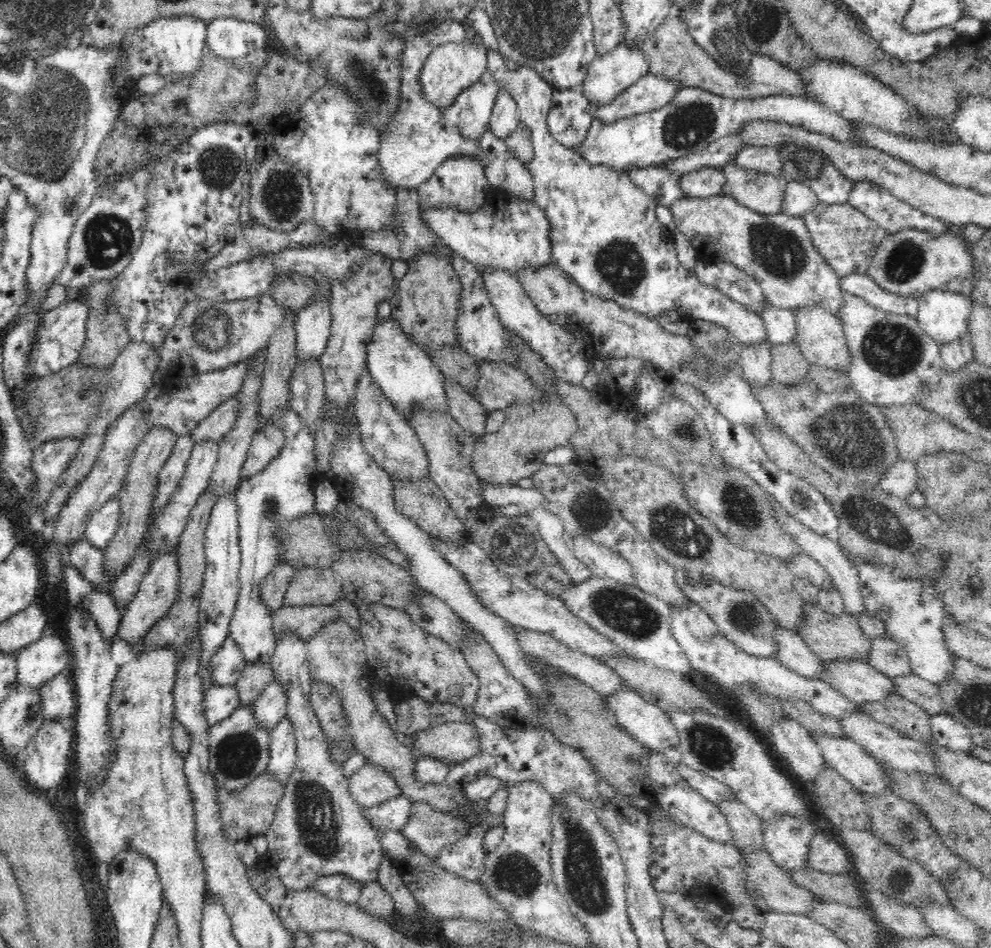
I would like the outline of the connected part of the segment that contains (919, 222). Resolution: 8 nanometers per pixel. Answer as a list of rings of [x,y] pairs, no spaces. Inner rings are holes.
[[[857,181],[854,183],[854,188],[852,188],[850,196],[848,196],[847,203],[850,206],[854,206],[854,209],[860,211],[860,213],[866,215],[868,219],[876,222],[876,225],[880,229],[884,229],[888,234],[895,234],[905,229],[913,229],[927,231],[940,236],[940,234],[948,232],[951,227],[951,225],[946,225],[940,219],[924,215],[922,210],[916,209],[911,204],[908,204],[908,202],[896,199],[896,196],[888,192],[887,189],[882,189],[869,181]]]

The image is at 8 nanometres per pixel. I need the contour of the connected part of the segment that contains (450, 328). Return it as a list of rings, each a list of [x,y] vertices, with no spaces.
[[[420,252],[420,256],[414,256],[407,262],[409,267],[399,282],[399,291],[389,302],[390,317],[425,351],[436,350],[440,346],[456,346],[459,344],[456,318],[460,312],[463,285],[452,262],[429,252]]]

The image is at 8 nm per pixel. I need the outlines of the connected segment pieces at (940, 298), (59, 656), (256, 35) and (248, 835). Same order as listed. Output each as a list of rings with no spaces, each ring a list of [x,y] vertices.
[[[932,290],[917,302],[919,309],[915,319],[939,345],[950,344],[968,335],[968,316],[973,303],[970,297]]]
[[[58,634],[42,636],[17,653],[17,681],[35,690],[70,666],[69,651]]]
[[[216,18],[207,24],[205,46],[218,58],[240,58],[252,50],[264,49],[266,30],[255,22]]]
[[[268,771],[254,778],[244,790],[224,790],[216,785],[218,791],[218,803],[220,803],[220,821],[222,831],[233,845],[237,840],[249,840],[258,835],[264,835],[274,820],[278,802],[282,798],[285,785],[277,782]]]

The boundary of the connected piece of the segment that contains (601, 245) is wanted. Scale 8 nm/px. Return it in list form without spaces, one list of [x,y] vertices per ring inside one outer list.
[[[489,49],[488,51],[487,68],[492,73],[492,76],[496,79],[499,86],[501,86],[501,88],[505,88],[507,93],[516,101],[517,111],[521,123],[525,124],[531,132],[534,158],[530,164],[527,164],[527,168],[532,174],[534,182],[534,197],[532,200],[534,200],[540,209],[544,211],[544,214],[546,214],[546,217],[548,217],[548,221],[550,221],[550,229],[552,230],[550,230],[549,241],[552,243],[552,264],[555,264],[555,266],[557,266],[561,272],[567,274],[570,281],[574,281],[574,283],[576,283],[580,289],[586,291],[586,293],[590,293],[596,297],[614,302],[616,305],[620,305],[622,308],[628,308],[650,317],[654,317],[662,314],[663,312],[671,310],[682,311],[682,314],[688,314],[688,318],[690,318],[690,320],[705,320],[724,327],[726,330],[733,333],[734,338],[736,338],[736,340],[738,340],[743,347],[750,346],[750,344],[762,344],[762,342],[766,340],[767,334],[764,326],[764,320],[762,320],[760,315],[756,314],[755,312],[750,312],[741,304],[733,302],[730,300],[730,298],[728,298],[728,296],[722,294],[722,292],[718,291],[716,288],[702,285],[702,283],[698,281],[694,269],[688,270],[680,264],[677,257],[677,250],[674,240],[670,242],[670,240],[668,240],[668,237],[670,236],[666,236],[666,238],[664,238],[664,232],[662,232],[662,230],[658,230],[658,232],[654,230],[654,220],[657,220],[655,214],[657,203],[654,201],[654,198],[650,197],[648,194],[645,194],[639,187],[636,187],[632,183],[632,180],[628,177],[626,171],[614,170],[608,166],[591,164],[590,162],[582,159],[576,150],[569,149],[568,147],[555,141],[555,138],[549,133],[547,122],[545,121],[548,111],[550,110],[551,96],[552,91],[554,90],[553,86],[550,86],[550,84],[548,84],[533,68],[527,67],[526,65],[522,65],[516,70],[508,69],[501,55],[492,49]]]

